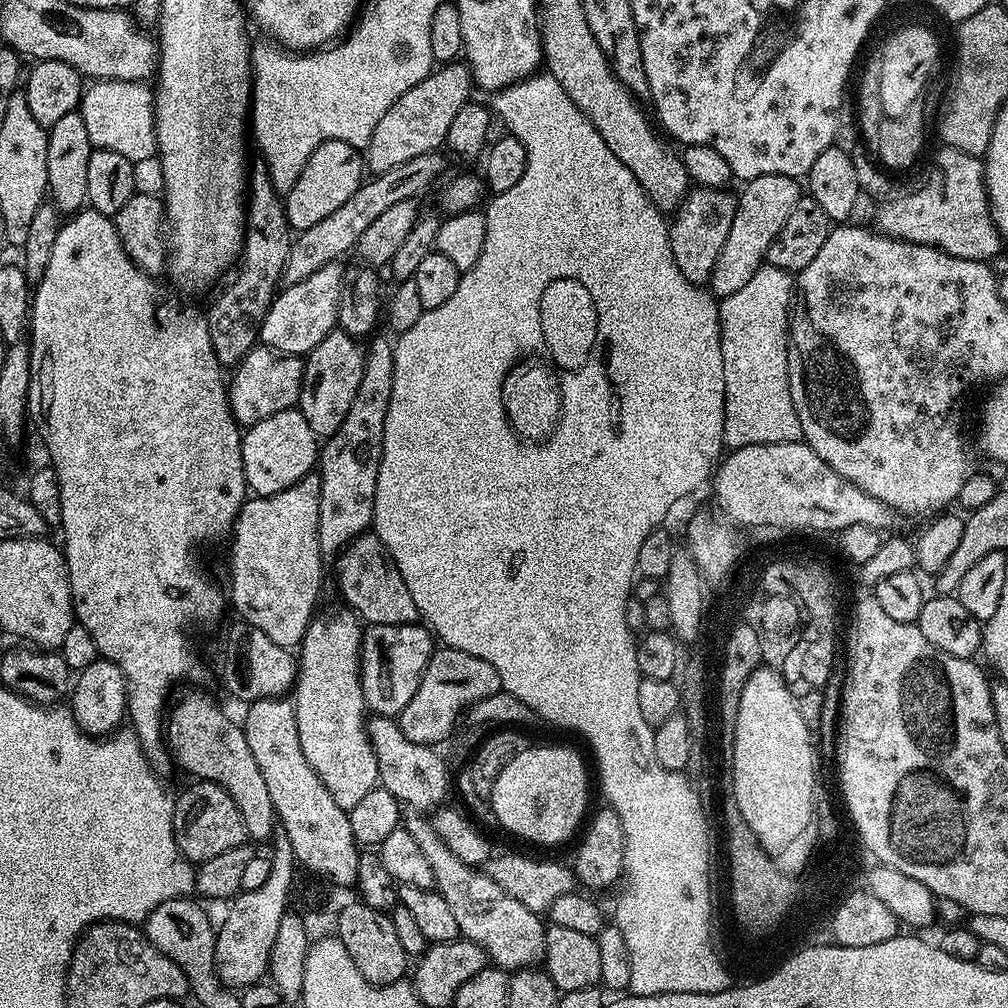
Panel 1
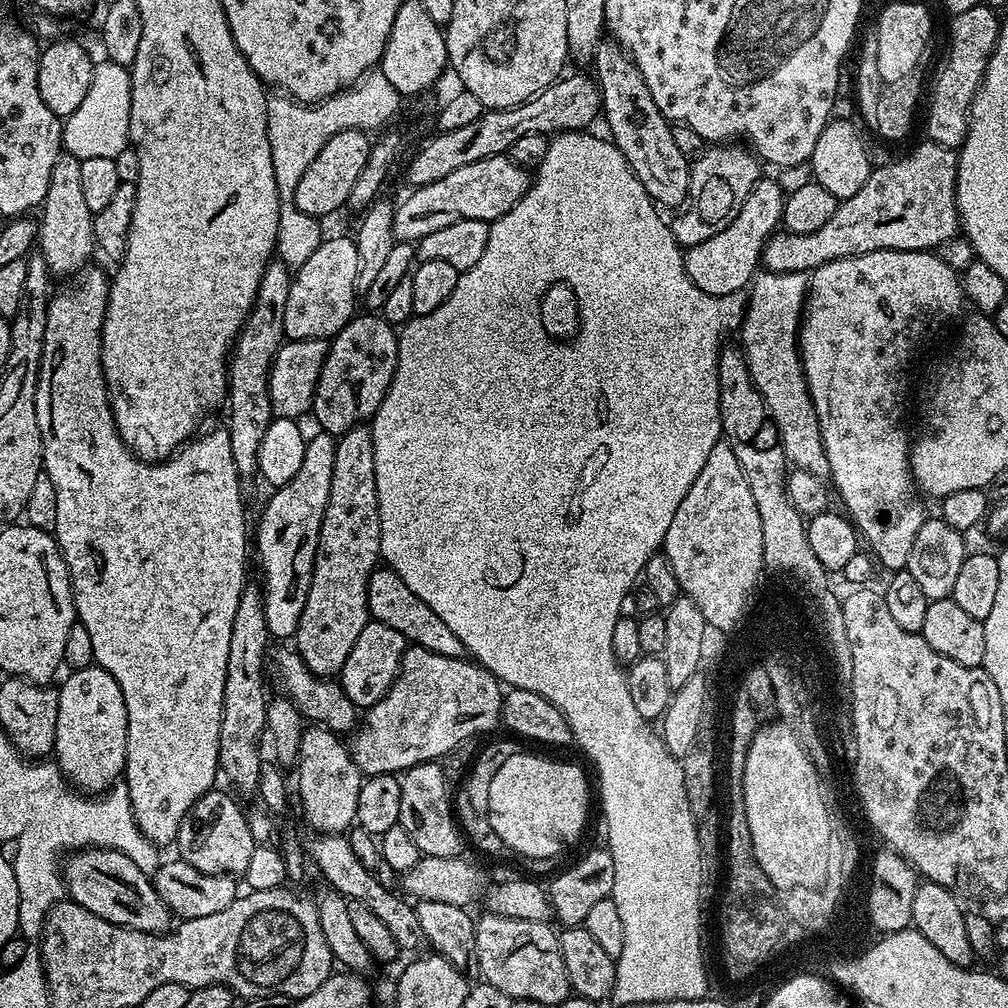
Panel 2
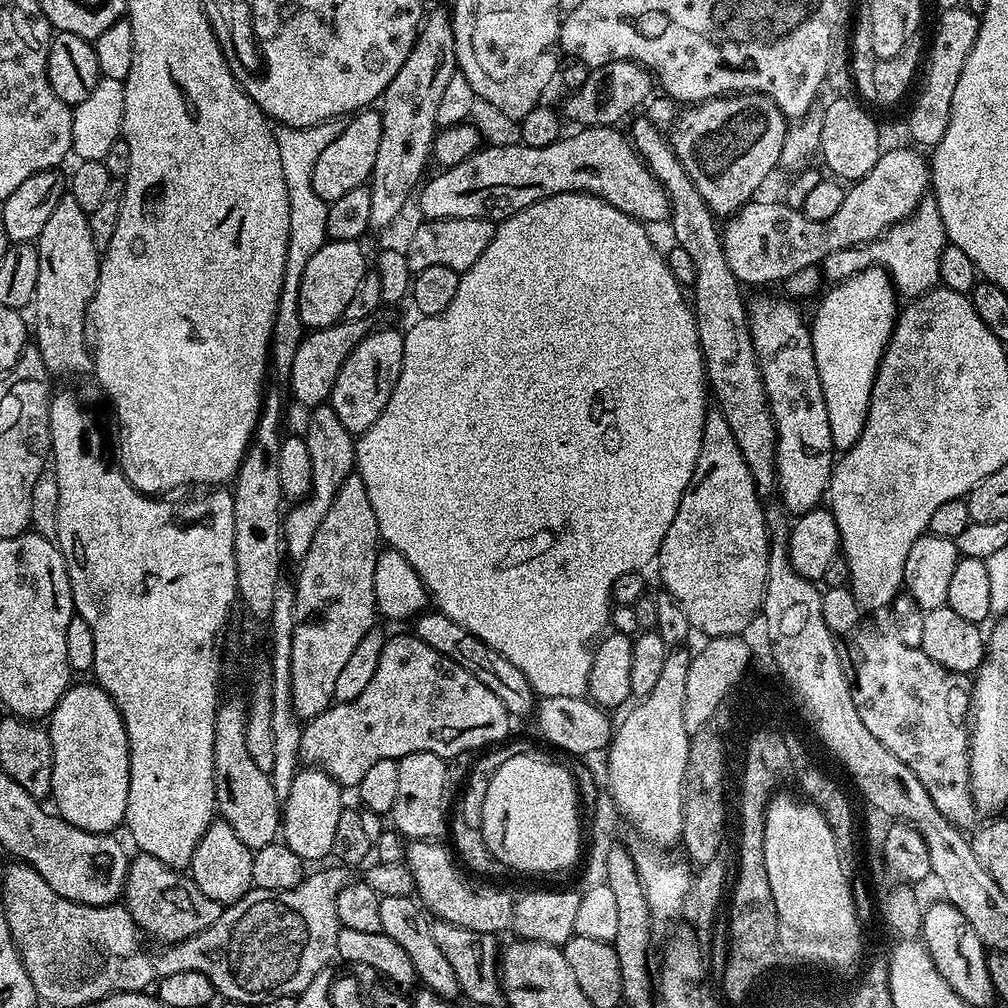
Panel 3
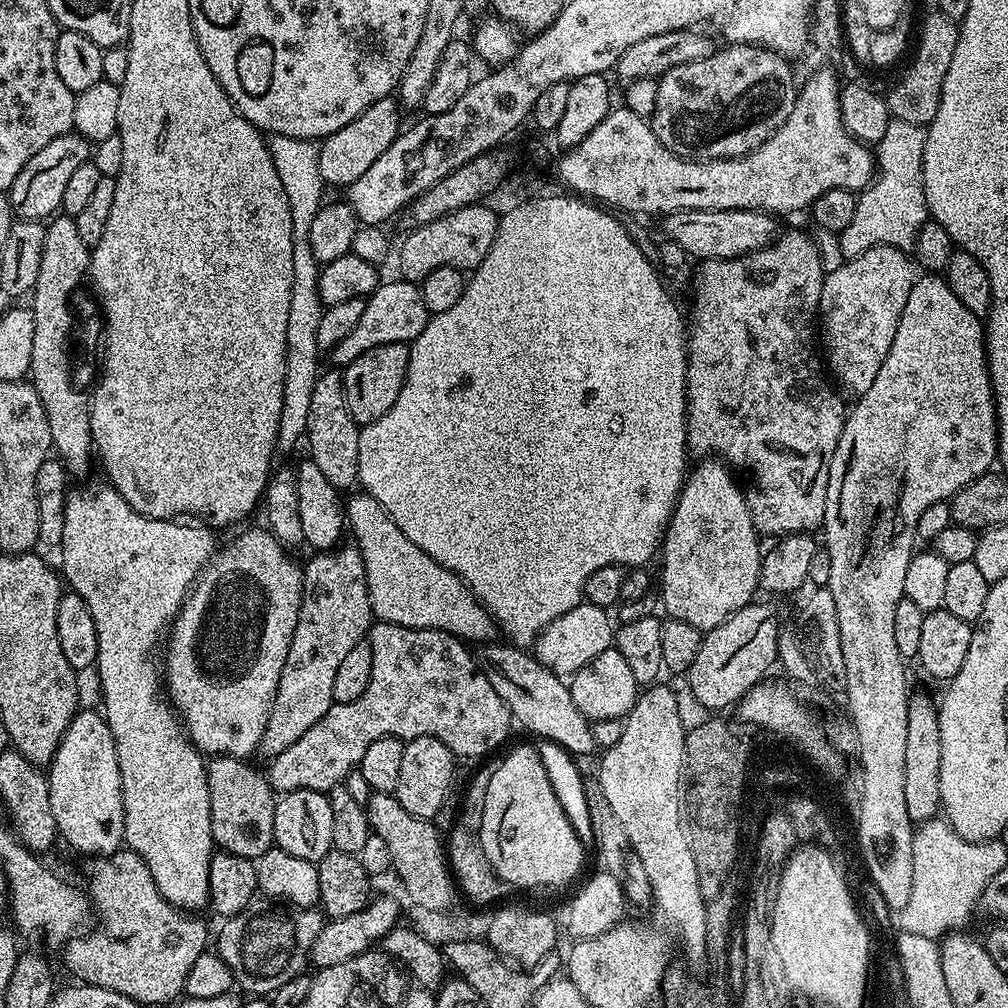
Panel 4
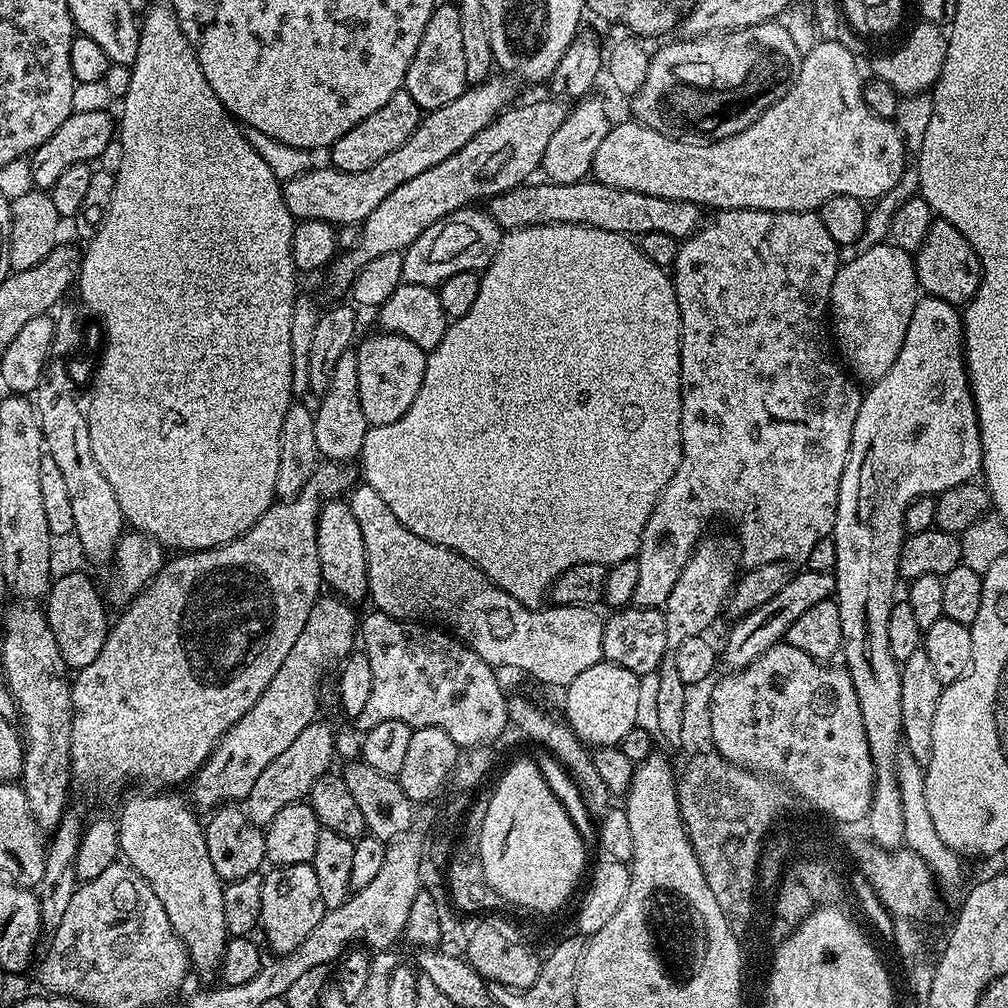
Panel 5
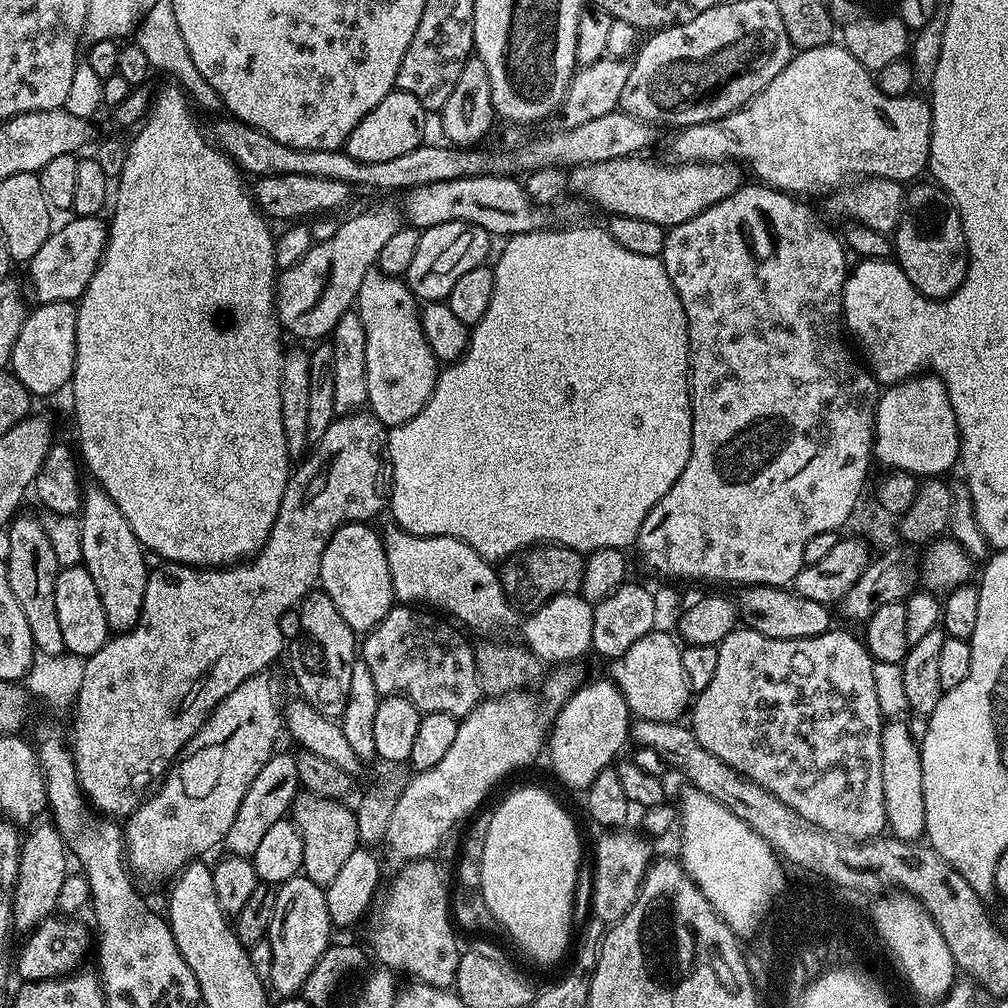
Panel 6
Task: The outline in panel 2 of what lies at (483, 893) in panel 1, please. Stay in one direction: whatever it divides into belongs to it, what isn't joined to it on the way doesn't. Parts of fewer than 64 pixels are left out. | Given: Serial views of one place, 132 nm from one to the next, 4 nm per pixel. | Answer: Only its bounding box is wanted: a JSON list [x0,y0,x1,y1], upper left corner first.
[474,914,572,1006]

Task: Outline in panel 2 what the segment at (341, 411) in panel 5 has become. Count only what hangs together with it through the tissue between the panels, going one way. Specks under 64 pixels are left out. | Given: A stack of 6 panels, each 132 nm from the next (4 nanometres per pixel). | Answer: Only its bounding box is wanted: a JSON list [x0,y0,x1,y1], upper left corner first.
[254,430,337,640]

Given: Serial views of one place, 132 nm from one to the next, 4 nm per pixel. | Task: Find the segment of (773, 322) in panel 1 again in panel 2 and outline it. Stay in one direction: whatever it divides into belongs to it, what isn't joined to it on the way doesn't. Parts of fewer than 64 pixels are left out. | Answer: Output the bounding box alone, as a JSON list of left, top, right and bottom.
[740,271,831,479]

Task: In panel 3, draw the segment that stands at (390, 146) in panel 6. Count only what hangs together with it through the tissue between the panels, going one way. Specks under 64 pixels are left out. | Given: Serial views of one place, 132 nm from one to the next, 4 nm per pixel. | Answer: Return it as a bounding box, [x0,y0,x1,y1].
[312,110,382,202]

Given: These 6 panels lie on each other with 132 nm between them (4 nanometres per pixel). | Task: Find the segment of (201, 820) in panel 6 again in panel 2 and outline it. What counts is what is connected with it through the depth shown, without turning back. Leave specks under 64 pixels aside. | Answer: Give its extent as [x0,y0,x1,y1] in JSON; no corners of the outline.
[294,426,380,677]

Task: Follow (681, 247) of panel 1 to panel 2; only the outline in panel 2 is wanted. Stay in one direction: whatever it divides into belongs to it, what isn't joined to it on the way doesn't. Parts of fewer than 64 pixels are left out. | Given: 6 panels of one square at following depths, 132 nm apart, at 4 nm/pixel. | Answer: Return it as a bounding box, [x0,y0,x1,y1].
[670,142,762,249]

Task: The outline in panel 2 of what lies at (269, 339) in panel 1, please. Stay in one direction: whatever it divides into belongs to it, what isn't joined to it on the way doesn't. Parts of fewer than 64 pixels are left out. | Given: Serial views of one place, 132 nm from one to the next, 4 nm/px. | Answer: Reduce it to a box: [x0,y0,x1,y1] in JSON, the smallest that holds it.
[284,235,358,340]

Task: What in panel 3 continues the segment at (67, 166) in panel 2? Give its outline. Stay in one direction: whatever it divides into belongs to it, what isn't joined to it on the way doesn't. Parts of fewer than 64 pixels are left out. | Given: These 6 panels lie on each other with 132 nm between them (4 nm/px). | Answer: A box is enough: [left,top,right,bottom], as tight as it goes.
[34,194,101,377]

